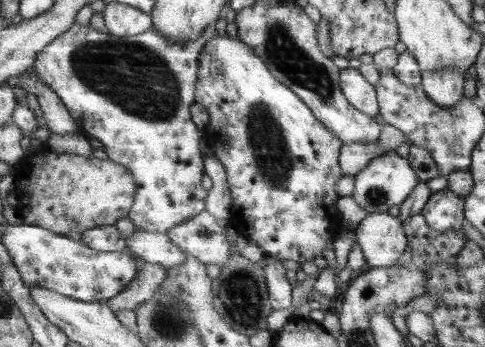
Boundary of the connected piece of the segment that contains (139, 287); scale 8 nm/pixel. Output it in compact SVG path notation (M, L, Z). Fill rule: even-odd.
M146 262L135 279L118 296L111 298L106 303L110 304L111 309L116 312L118 310L136 312L140 305L149 301L159 292L167 274L168 270L161 264Z

